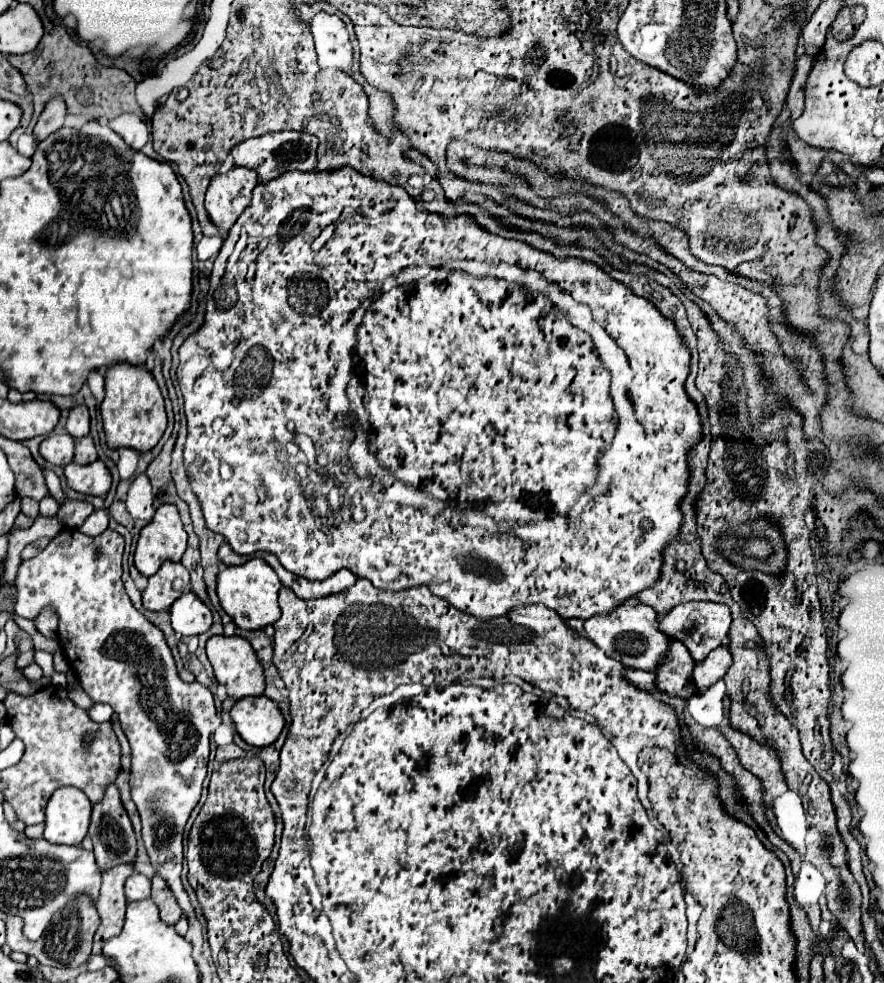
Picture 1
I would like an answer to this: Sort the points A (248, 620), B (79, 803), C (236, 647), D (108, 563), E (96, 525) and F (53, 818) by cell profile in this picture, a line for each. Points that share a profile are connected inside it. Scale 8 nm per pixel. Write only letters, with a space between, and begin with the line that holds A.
A
B F
C
D
E

